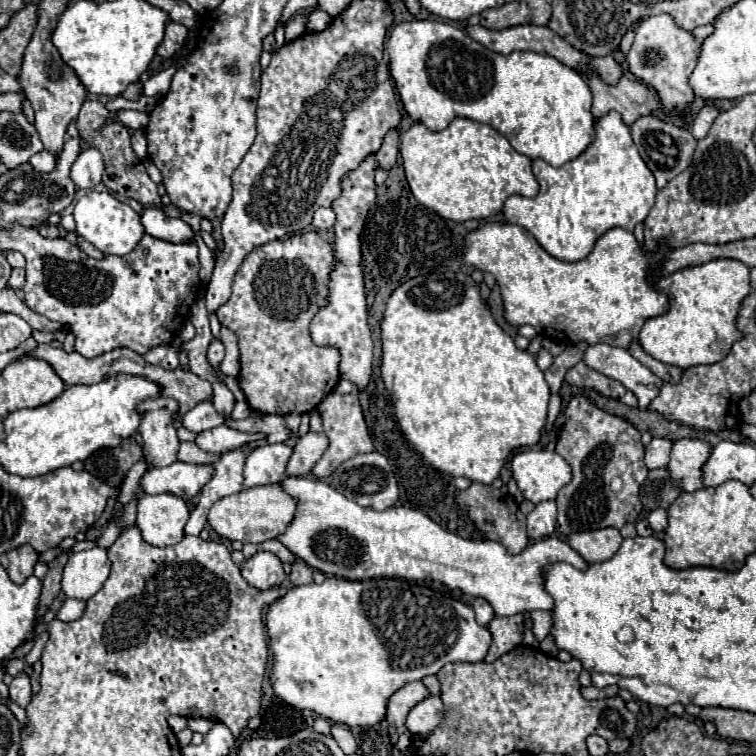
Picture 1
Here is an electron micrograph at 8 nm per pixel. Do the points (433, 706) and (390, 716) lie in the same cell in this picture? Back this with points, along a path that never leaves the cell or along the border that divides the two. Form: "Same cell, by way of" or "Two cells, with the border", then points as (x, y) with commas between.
Two cells, with the border (405, 729), (409, 711), (430, 694)

